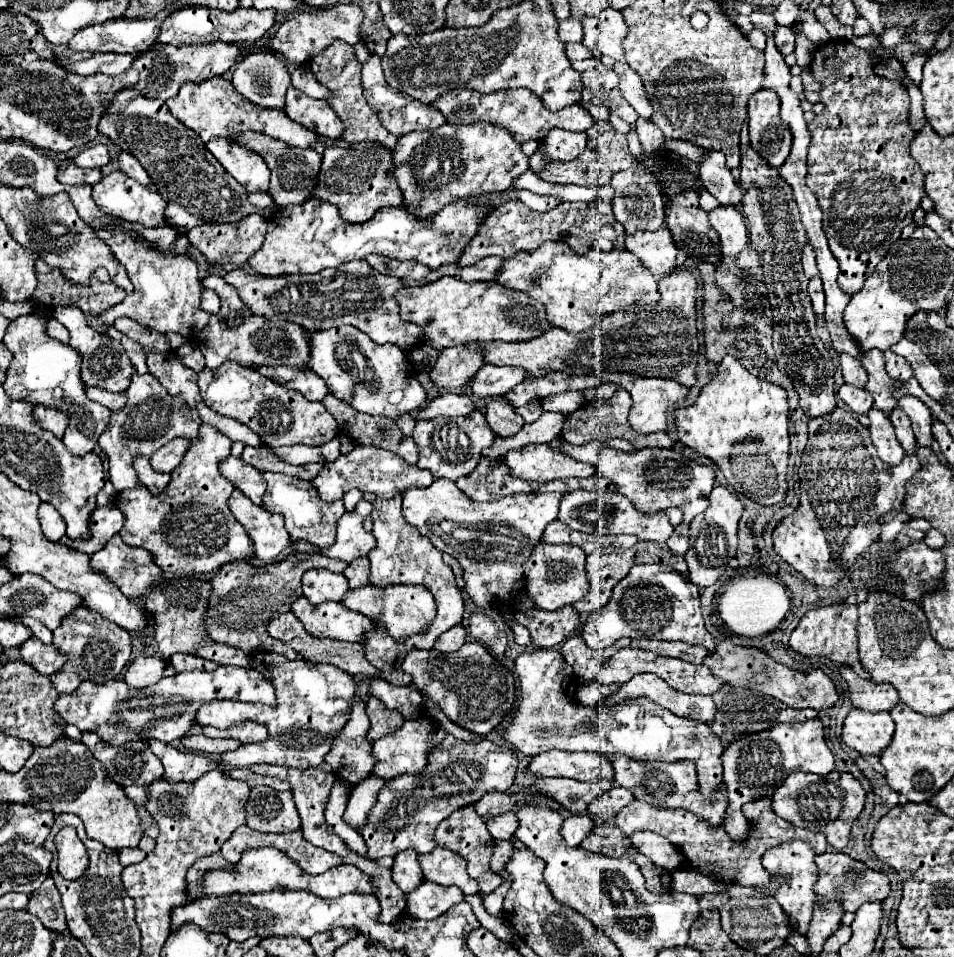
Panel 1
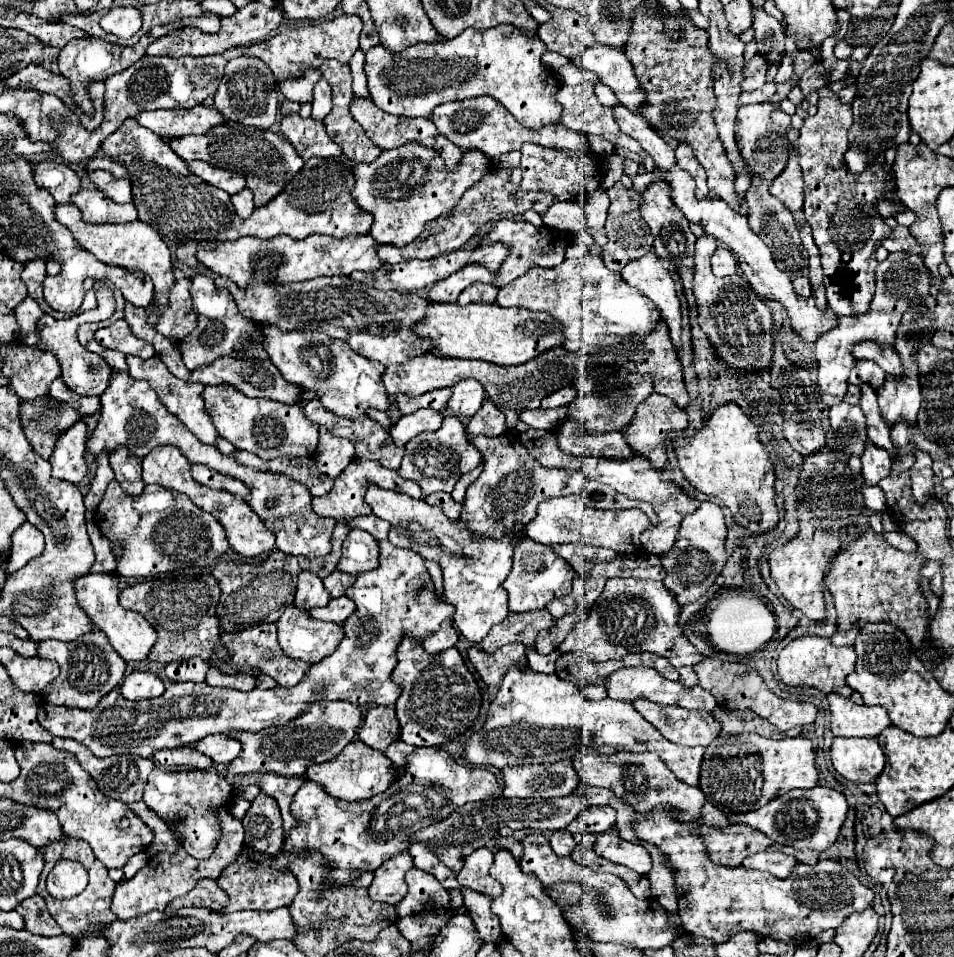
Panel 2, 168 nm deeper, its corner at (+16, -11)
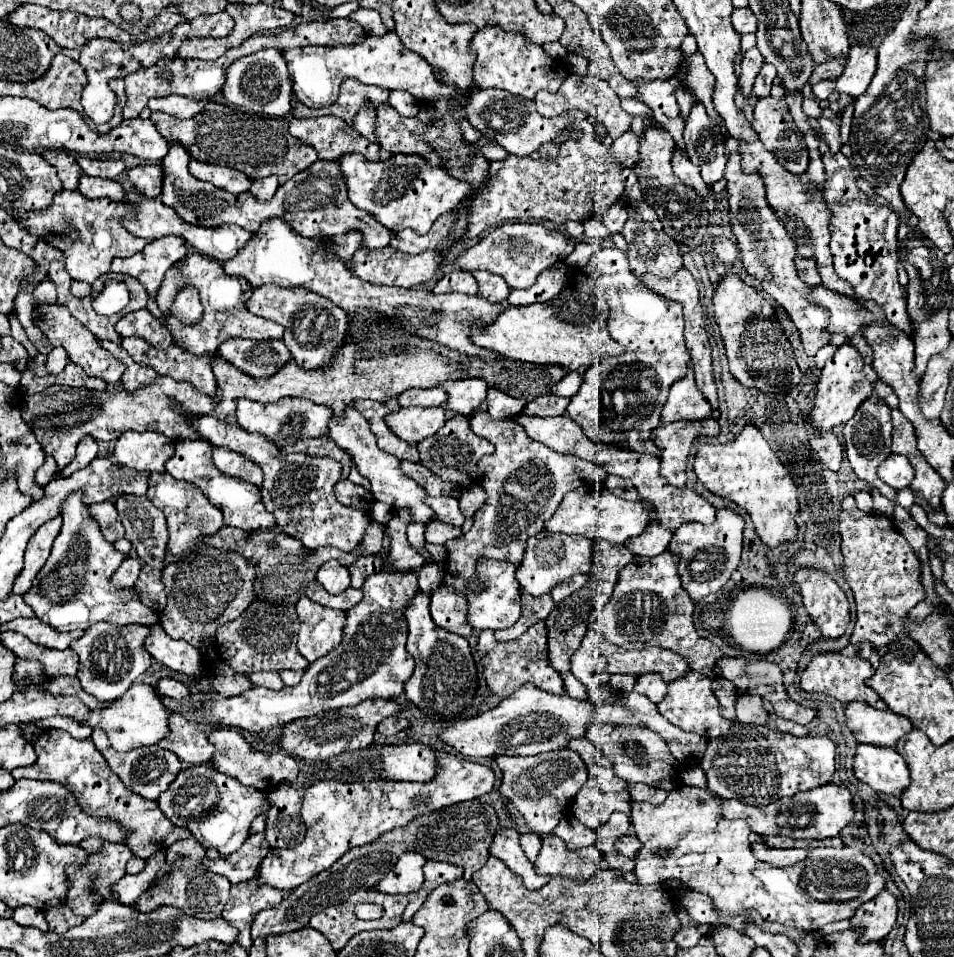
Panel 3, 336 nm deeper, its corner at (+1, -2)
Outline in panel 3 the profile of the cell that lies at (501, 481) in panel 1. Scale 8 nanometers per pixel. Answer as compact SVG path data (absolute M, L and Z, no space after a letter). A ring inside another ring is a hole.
M429 496L425 502L435 510L439 520L449 522L453 526L461 526L463 524L463 514L459 512L457 500L453 496L439 496L439 498L431 498Z

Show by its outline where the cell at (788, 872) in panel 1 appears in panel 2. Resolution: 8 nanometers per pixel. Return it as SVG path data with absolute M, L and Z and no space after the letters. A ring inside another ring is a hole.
M768 851L768 853L756 853L750 855L742 861L742 867L746 869L758 869L758 871L768 871L780 879L788 877L792 873L792 869L796 867L796 859L792 855L786 853L778 853L778 851Z

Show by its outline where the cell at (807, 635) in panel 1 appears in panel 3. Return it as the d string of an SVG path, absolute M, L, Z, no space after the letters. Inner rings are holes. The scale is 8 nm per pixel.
M819 652L811 658L811 662L807 664L807 668L801 674L801 688L807 692L825 692L833 698L837 698L843 706L851 700L863 700L873 708L887 708L887 704L879 698L879 694L875 690L871 690L865 680L873 674L873 666L869 660L861 658L861 656L845 656L841 652Z

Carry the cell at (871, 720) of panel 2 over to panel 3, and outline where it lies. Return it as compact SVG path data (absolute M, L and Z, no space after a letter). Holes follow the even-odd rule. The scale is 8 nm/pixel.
M849 702L845 708L847 726L863 744L875 746L895 746L901 736L905 736L913 724L899 714L893 714L889 708L877 710L865 702Z

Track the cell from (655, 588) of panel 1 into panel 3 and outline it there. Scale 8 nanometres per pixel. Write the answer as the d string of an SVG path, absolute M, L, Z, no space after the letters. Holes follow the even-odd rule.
M669 550L653 558L635 556L621 570L611 600L603 606L597 620L591 622L589 628L599 632L607 642L623 646L625 650L641 650L649 646L673 650L689 662L691 670L715 680L719 676L715 662L723 656L723 652L713 642L697 634L691 618L693 608L695 604L683 590L677 574L677 558L671 556Z

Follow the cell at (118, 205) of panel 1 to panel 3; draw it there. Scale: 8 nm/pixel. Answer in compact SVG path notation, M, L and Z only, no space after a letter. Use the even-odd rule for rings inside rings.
M83 174L79 178L79 192L91 200L95 200L95 198L109 198L111 202L125 200L125 190L123 190L121 182L109 180L109 178L87 176L87 174Z

